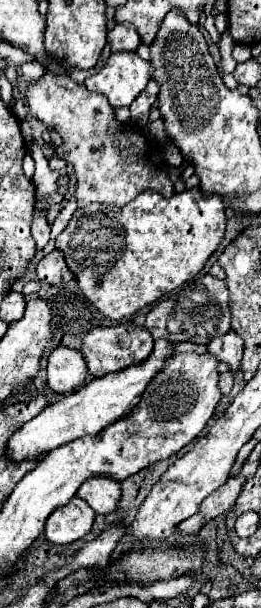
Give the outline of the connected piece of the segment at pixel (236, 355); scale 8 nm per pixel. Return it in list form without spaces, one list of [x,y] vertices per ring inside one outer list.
[[[230,330],[230,332],[214,338],[208,344],[208,352],[214,354],[214,356],[218,356],[218,360],[228,362],[230,364],[230,370],[236,372],[240,368],[244,344],[242,344],[242,338],[234,330]]]

